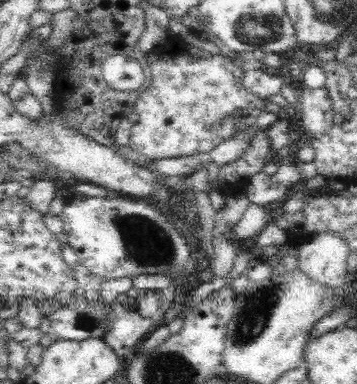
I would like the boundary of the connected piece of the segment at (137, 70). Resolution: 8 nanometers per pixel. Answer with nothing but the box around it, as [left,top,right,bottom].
[101,55,145,91]

